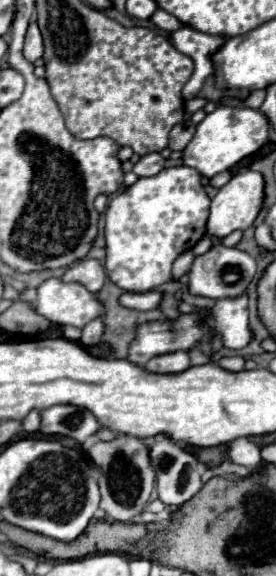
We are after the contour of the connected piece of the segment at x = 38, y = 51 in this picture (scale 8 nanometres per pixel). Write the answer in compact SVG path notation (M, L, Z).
M32 21L30 27L28 27L28 33L26 33L26 43L24 43L24 57L28 61L36 61L40 59L44 53L44 45L42 45L42 35L40 35L40 29L38 29L38 23Z

